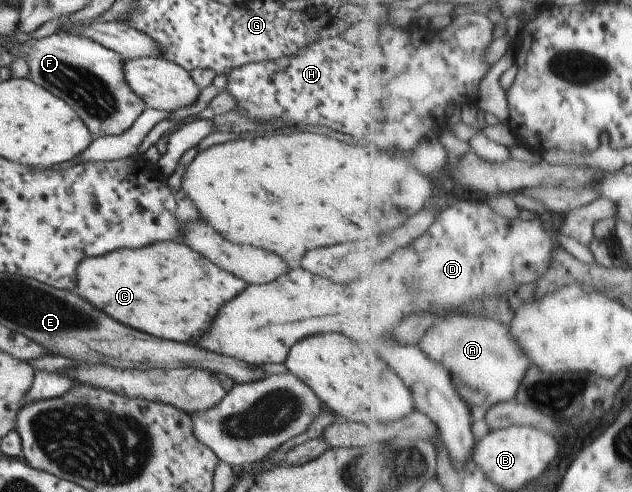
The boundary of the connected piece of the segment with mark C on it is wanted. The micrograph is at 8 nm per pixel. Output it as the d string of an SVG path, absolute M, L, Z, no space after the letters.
M158 242L138 250L118 248L96 258L86 258L78 264L75 278L72 293L116 322L176 342L192 340L204 332L216 310L247 285L180 242Z

